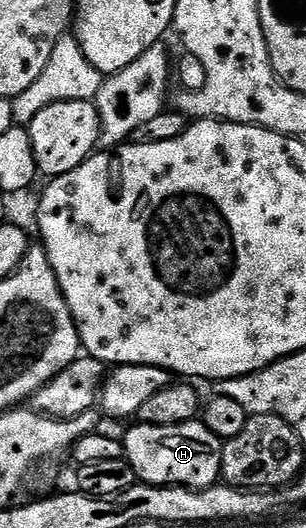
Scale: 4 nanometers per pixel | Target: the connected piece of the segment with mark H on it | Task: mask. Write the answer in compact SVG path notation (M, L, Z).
M201 420L181 422L175 426L138 422L124 437L124 457L139 483L207 490L219 481L222 473L222 444L223 439L217 438Z

